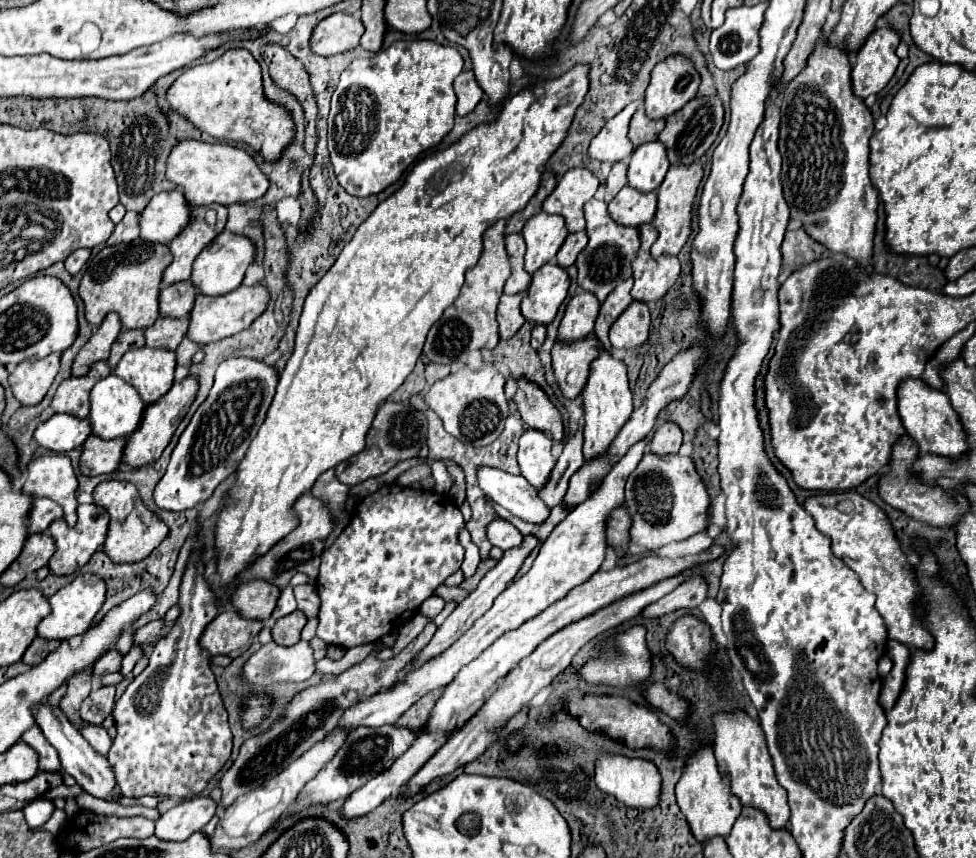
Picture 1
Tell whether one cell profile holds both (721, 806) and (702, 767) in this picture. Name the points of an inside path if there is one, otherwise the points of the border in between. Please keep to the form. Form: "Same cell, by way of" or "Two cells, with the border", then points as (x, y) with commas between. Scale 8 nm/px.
Same cell, by way of (711, 781)

